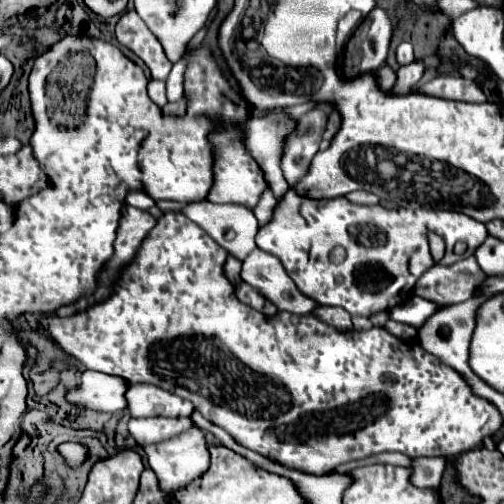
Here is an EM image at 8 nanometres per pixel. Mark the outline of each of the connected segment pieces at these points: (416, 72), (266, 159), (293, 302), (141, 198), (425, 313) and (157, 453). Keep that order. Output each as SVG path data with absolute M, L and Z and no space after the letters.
M413 62L413 64L409 64L409 66L403 66L403 68L399 68L397 70L397 84L389 90L389 92L393 92L395 96L399 94L409 94L409 92L413 92L413 86L421 80L421 76L423 76L423 72L425 72L425 68L423 68L423 64L421 62Z
M249 114L249 136L245 136L245 148L249 148L249 154L261 164L265 180L269 182L269 188L273 188L277 200L283 200L285 192L291 190L281 172L281 156L287 136L293 134L297 126L297 120L283 114Z
M255 248L245 260L241 278L261 290L279 310L287 310L293 314L311 314L319 304L309 300L295 282L287 276L283 264L273 256L259 248Z
M141 190L129 192L129 196L125 198L125 202L131 204L131 206L135 206L135 208L141 208L141 210L147 210L147 208L151 208L151 206L155 204L155 202L153 202L149 196L145 196Z
M411 296L407 302L395 306L391 312L391 318L397 320L397 322L405 322L409 326L415 326L419 328L429 316L433 316L437 310L441 310L439 304L435 302L429 302L421 296Z
M197 426L189 428L189 432L183 432L181 436L175 436L173 440L149 444L143 450L147 454L149 468L155 472L159 480L159 488L161 492L165 492L167 498L173 498L175 492L179 492L181 488L187 488L193 480L201 478L209 470L209 448L203 432Z

